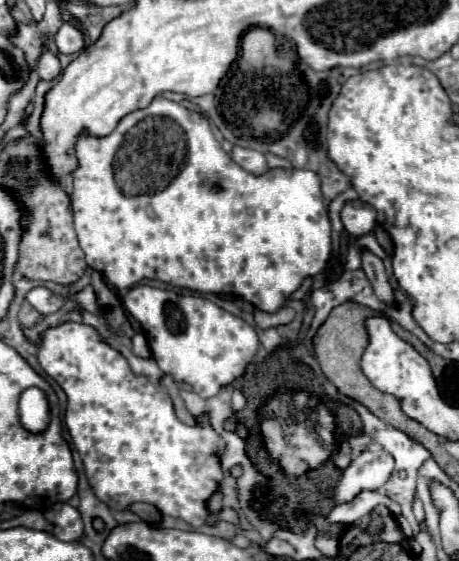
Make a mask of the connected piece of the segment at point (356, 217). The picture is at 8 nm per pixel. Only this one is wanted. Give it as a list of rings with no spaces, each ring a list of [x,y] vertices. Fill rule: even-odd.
[[[350,201],[342,209],[342,223],[346,231],[354,237],[362,237],[366,233],[372,233],[376,227],[376,213],[372,205]]]

